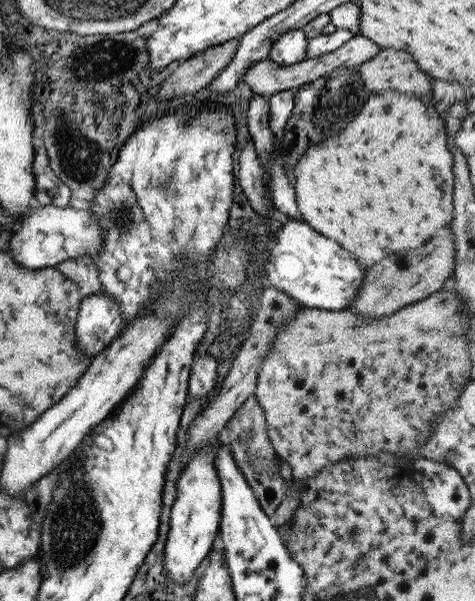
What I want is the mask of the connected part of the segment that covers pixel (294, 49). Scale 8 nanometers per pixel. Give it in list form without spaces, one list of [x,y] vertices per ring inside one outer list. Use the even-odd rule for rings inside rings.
[[[300,29],[288,30],[272,42],[269,58],[278,65],[288,66],[306,59],[308,39]]]

